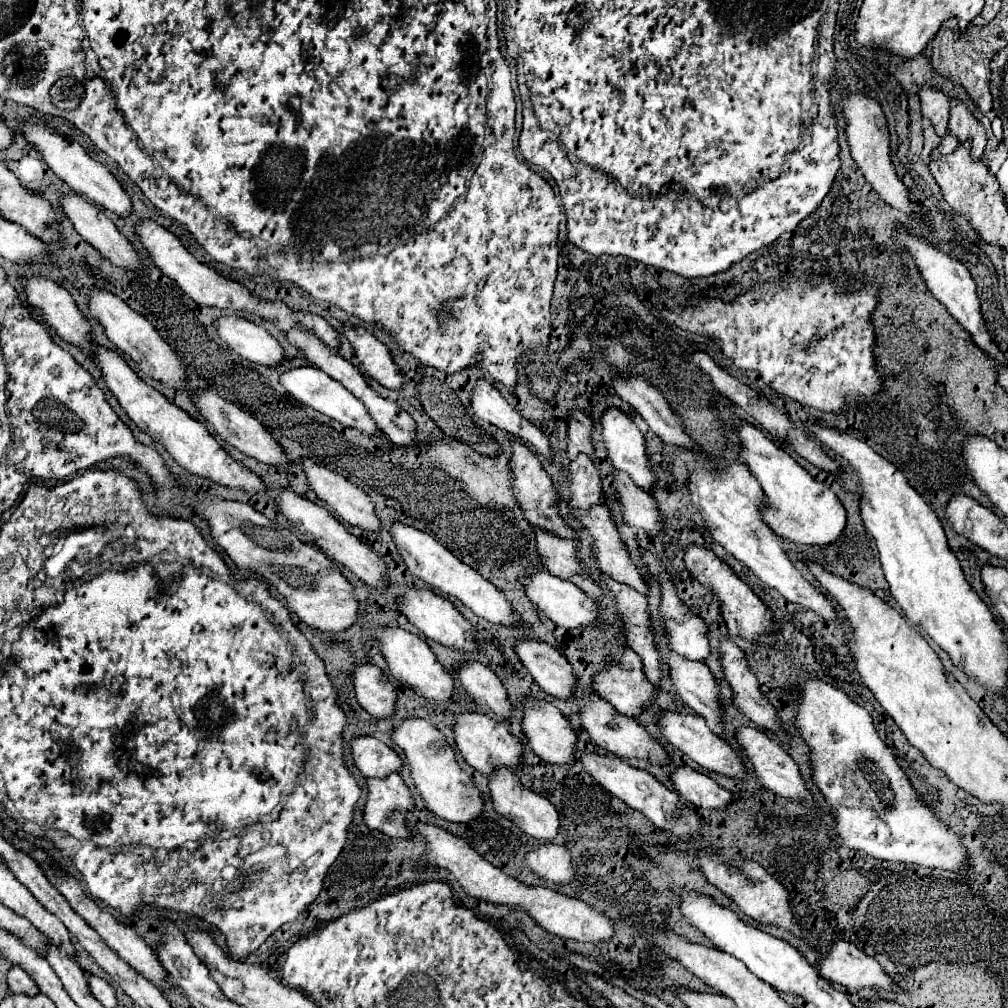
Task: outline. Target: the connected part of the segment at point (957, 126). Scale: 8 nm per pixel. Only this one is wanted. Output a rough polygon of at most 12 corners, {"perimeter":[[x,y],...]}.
{"perimeter":[[952,100],[948,130],[972,140],[972,158],[982,158],[986,132],[962,100]]}

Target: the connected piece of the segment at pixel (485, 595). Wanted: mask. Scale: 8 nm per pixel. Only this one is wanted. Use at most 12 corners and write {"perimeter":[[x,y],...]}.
{"perimeter":[[396,522],[414,576],[476,616],[526,626],[506,594],[430,534]]}

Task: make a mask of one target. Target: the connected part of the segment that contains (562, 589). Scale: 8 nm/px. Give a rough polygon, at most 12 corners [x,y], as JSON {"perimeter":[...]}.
{"perimeter":[[542,568],[524,580],[554,624],[594,626],[598,604]]}

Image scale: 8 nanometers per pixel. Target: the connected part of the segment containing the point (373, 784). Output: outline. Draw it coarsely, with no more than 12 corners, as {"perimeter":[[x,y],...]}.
{"perimeter":[[398,774],[368,778],[364,822],[392,838],[412,838],[412,790]]}

